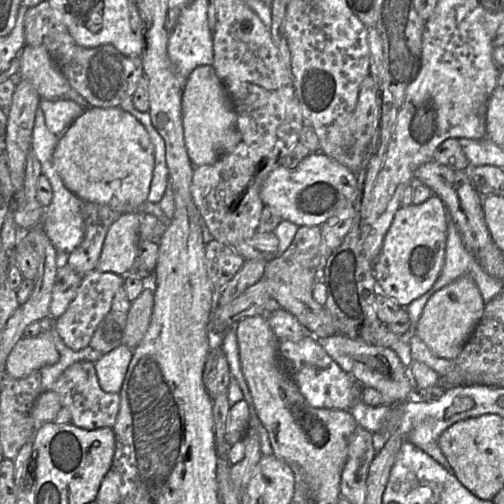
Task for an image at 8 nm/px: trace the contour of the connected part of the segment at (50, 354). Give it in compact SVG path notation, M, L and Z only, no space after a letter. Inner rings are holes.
M44 330L36 337L22 337L10 352L5 374L11 378L25 378L60 358L51 335Z

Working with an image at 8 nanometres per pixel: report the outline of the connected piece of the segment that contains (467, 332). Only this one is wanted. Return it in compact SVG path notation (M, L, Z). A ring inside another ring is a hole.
M460 277L435 292L427 301L416 326L416 335L436 356L454 360L480 321L485 302L473 280Z

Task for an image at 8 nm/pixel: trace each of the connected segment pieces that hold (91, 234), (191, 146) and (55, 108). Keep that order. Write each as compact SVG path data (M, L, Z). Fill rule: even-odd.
M82 200L84 238L70 254L67 264L82 276L95 271L101 255L103 242L110 226L124 213L139 212L140 209L120 212L108 204Z
M201 65L192 71L184 87L182 109L185 146L194 167L215 163L241 141L236 112L212 65Z
M41 99L40 107L48 129L56 136L61 136L85 111L84 107L69 99Z

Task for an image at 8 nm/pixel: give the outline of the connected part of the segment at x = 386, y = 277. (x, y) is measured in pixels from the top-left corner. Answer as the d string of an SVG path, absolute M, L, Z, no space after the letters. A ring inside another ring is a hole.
M432 194L419 205L401 205L385 235L375 264L378 289L402 308L429 291L443 268L446 238L447 211L438 196Z

